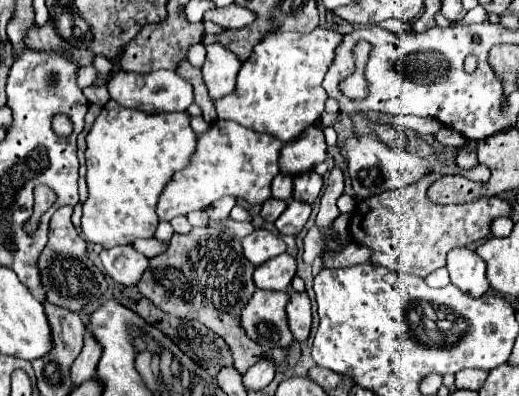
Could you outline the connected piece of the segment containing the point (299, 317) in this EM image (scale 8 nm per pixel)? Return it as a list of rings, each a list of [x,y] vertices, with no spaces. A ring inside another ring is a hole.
[[[288,289],[290,301],[286,305],[286,313],[288,313],[288,325],[290,331],[294,333],[296,341],[304,341],[310,333],[310,325],[312,325],[312,311],[310,311],[310,299],[304,293],[298,293],[294,289]]]

